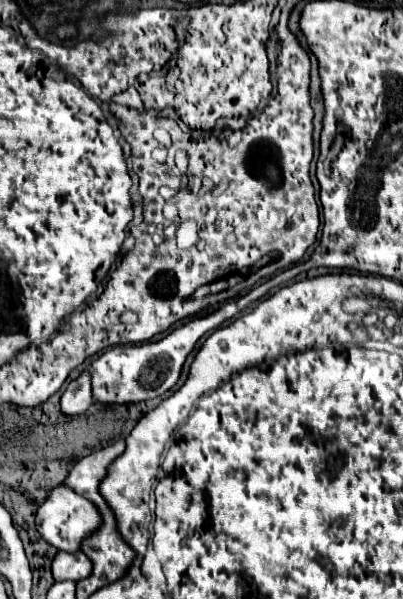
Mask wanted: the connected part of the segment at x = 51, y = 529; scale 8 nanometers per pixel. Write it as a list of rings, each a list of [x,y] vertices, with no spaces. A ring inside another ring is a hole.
[[[64,485],[54,487],[48,493],[46,501],[38,507],[36,521],[34,521],[36,531],[44,537],[44,541],[48,541],[52,547],[56,547],[60,551],[68,551],[68,553],[78,551],[80,541],[84,537],[88,537],[90,533],[94,533],[100,527],[100,523],[102,523],[102,519],[100,519],[98,509],[84,497],[76,495],[72,489],[64,489]]]

